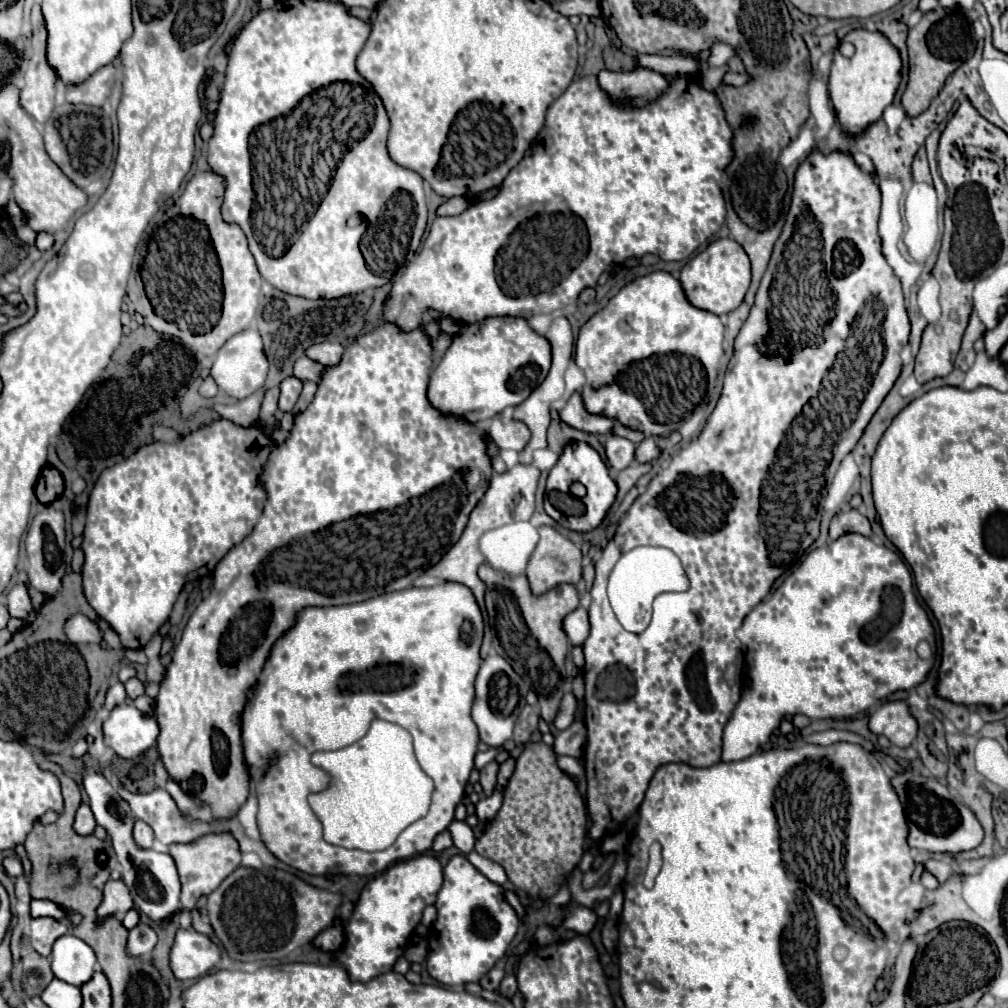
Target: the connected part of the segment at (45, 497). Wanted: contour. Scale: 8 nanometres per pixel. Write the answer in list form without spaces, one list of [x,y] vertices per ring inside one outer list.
[[[46,466],[38,478],[36,484],[36,496],[42,504],[50,504],[52,500],[56,500],[64,490],[64,480],[60,470],[56,470],[54,466]]]

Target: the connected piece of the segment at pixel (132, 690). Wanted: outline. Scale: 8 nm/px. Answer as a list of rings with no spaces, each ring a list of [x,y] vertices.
[[[130,678],[128,682],[124,682],[124,686],[126,686],[126,692],[130,698],[138,698],[144,694],[144,684],[138,678]]]

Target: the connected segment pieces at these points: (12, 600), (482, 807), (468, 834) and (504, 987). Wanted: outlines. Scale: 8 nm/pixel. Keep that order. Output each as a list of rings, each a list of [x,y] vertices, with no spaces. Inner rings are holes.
[[[22,582],[16,584],[8,592],[8,612],[10,612],[10,616],[26,620],[32,610],[34,608],[32,608],[32,600],[30,600],[30,594],[28,594],[28,586],[22,584]]]
[[[494,790],[490,796],[482,798],[478,804],[476,804],[476,816],[484,822],[492,820],[496,816],[496,812],[500,810],[502,806],[502,792],[500,790]]]
[[[454,820],[454,822],[450,824],[448,830],[450,830],[452,838],[454,838],[454,846],[456,846],[456,848],[460,848],[464,854],[468,854],[468,852],[474,850],[474,842],[476,842],[476,838],[474,838],[472,828],[470,828],[466,822],[458,822],[458,820]]]
[[[510,972],[508,976],[504,976],[502,984],[500,984],[500,992],[508,998],[512,998],[516,992],[518,992],[518,982],[516,982],[516,974]]]

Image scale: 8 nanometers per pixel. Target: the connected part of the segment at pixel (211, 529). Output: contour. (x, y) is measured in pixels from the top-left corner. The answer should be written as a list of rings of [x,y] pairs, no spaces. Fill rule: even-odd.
[[[218,420],[186,434],[178,444],[154,442],[134,456],[104,470],[90,494],[84,528],[84,594],[90,606],[118,632],[126,648],[144,644],[168,620],[172,606],[186,582],[214,570],[218,560],[244,540],[262,514],[266,492],[258,484],[262,464],[274,444],[256,426],[242,428]]]

